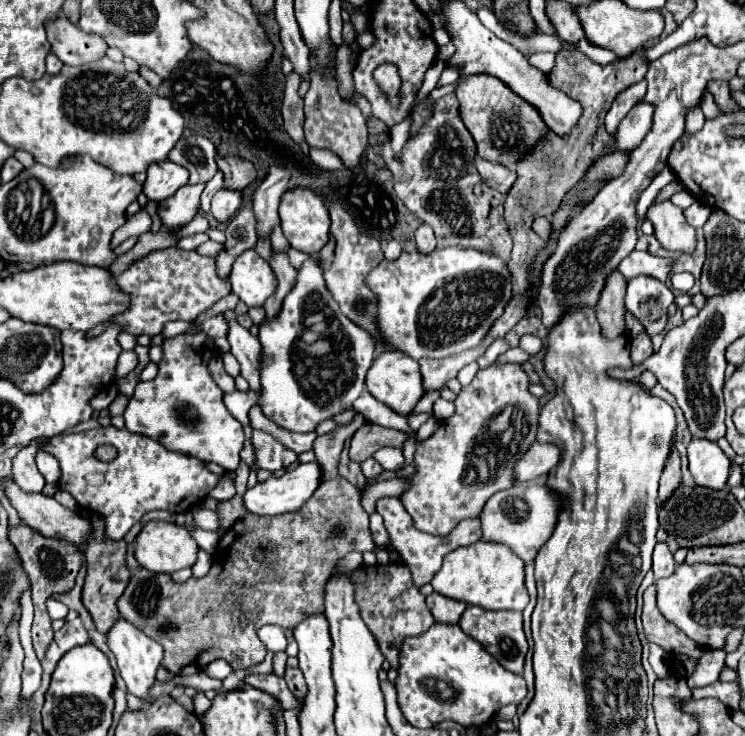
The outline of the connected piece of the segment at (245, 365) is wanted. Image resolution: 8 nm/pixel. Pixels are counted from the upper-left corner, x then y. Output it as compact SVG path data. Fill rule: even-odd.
M234 310L224 312L230 330L228 330L228 342L232 346L232 354L242 366L242 376L248 380L252 390L262 390L260 386L260 368L262 368L262 344L256 336L252 336L246 328L242 328L236 322Z

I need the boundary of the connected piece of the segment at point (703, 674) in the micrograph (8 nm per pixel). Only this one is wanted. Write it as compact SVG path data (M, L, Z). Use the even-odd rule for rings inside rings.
M706 650L698 660L694 674L688 678L688 686L698 688L714 684L720 676L720 670L724 668L724 656L726 656L724 650Z

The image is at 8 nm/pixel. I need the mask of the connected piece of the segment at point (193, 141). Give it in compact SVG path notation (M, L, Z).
M184 136L168 156L172 162L188 168L188 184L204 184L218 172L216 148L206 136Z

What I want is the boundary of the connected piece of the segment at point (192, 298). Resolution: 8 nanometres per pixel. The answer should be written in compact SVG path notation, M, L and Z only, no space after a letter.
M170 246L166 250L154 250L148 256L134 260L118 278L120 290L130 294L130 308L126 314L118 314L112 322L118 322L126 332L138 336L160 334L162 326L170 320L194 322L196 316L208 310L216 300L230 294L230 280L224 280L216 272L216 258L202 256L196 250L180 250Z

